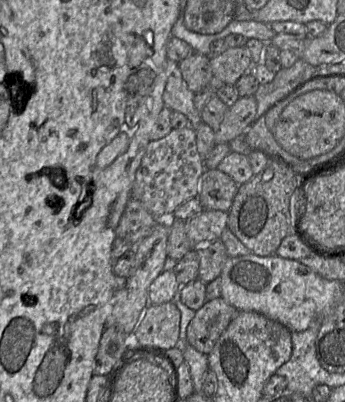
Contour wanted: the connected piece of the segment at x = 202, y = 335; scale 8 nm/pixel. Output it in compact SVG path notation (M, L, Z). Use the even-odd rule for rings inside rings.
M222 297L207 301L196 311L187 327L187 343L199 352L208 355L230 322L237 309Z

